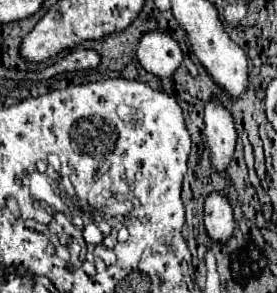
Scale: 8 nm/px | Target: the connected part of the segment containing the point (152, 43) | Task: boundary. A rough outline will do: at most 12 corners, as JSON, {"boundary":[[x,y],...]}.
{"boundary":[[149,32],[137,58],[147,72],[167,78],[183,62],[169,34]]}

